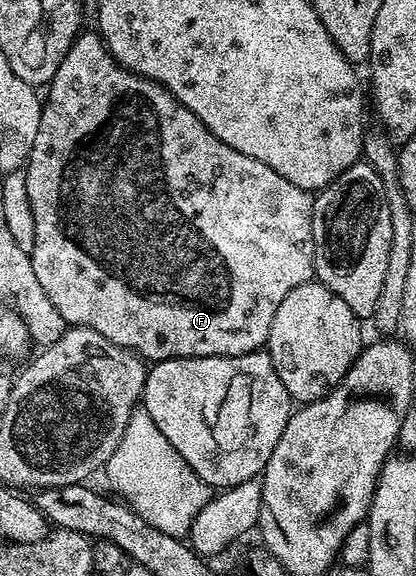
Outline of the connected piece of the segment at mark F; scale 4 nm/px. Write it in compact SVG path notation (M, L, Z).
M85 29L78 34L77 40L73 42L71 49L63 57L63 61L59 65L52 83L48 84L47 91L49 91L49 96L46 94L43 99L39 133L35 133L35 145L29 154L29 162L24 166L27 179L27 196L31 203L31 212L35 221L35 241L31 256L33 258L35 276L38 277L39 284L43 285L46 296L50 298L51 304L55 305L55 308L62 314L66 324L95 329L95 333L103 333L103 337L107 337L107 341L111 341L120 347L126 347L129 351L136 351L146 361L223 357L224 355L242 355L243 353L262 350L268 344L269 334L271 333L271 321L275 317L275 309L279 309L283 297L287 297L287 293L291 293L291 289L299 289L299 285L308 283L314 278L314 196L310 192L299 189L299 185L291 185L291 181L287 181L287 177L279 177L279 173L275 173L275 169L271 169L271 165L263 165L263 161L255 161L255 157L247 157L247 153L239 153L239 149L231 149L231 145L227 145L222 139L215 137L215 133L211 133L211 129L207 129L203 125L203 121L199 121L199 117L195 117L195 113L191 113L191 109L183 106L160 83L153 79L145 79L141 75L134 75L132 71L126 71L118 63L116 57L106 49L100 34L96 30L90 29L88 31L88 29Z

